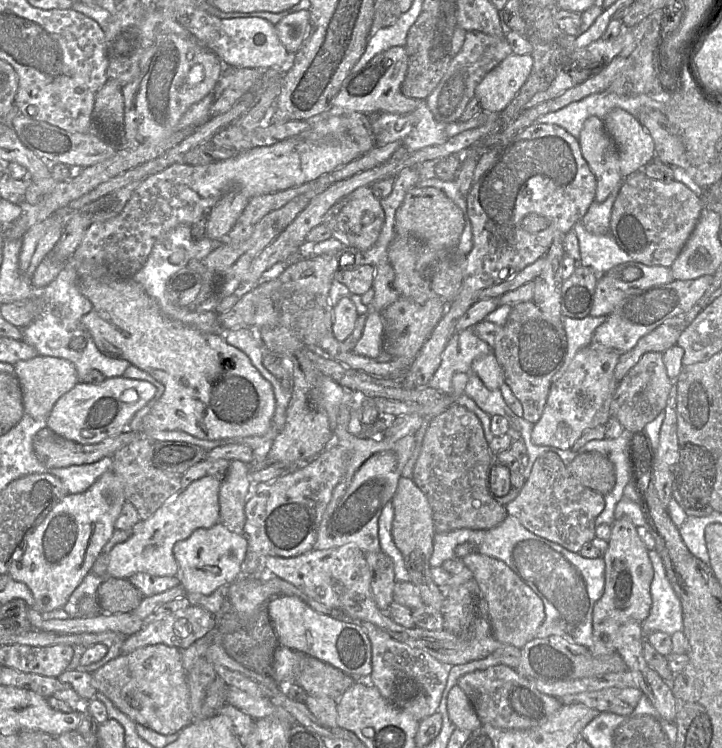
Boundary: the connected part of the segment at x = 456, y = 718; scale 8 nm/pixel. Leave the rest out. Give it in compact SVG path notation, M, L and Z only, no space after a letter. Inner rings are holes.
M458 685L453 686L448 693L447 711L457 729L475 731L482 726L469 698Z

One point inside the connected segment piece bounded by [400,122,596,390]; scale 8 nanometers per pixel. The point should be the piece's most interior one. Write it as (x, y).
(541, 170)

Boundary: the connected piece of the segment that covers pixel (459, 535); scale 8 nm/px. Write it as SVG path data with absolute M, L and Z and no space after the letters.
M508 515L506 519L500 523L498 526L487 529L487 530L474 530L474 529L468 529L468 528L462 528L450 532L445 533L435 533L433 537L433 552L430 558L430 567L442 567L442 564L446 560L455 559L456 553L455 550L457 546L462 545L464 543L469 543L474 546L477 553L486 555L498 560L503 561L508 567L510 567L527 585L529 585L533 591L541 598L543 604L544 604L544 612L545 612L545 618L538 628L535 638L547 638L549 636L560 636L564 639L566 639L569 642L573 642L575 644L584 646L584 647L590 647L592 643L592 632L593 632L593 607L595 603L601 598L604 592L604 586L605 586L605 560L603 557L599 556L597 558L591 559L591 558L585 558L581 556L579 553L571 552L562 546L551 542L545 538L539 537L535 535L534 533L530 532L528 529L526 529L520 520L514 516Z

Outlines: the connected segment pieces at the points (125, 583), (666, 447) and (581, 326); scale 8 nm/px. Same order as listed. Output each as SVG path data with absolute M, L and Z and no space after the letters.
M106 577L97 591L101 612L107 614L130 613L143 598L142 592L128 579Z
M673 383L667 399L659 445L654 453L654 470L673 469L679 459L680 444L677 436L677 384Z
M590 314L583 319L563 317L567 338L567 352L562 366L553 376L553 382L566 372L577 352L592 343L595 330L606 319L607 316L594 317Z

